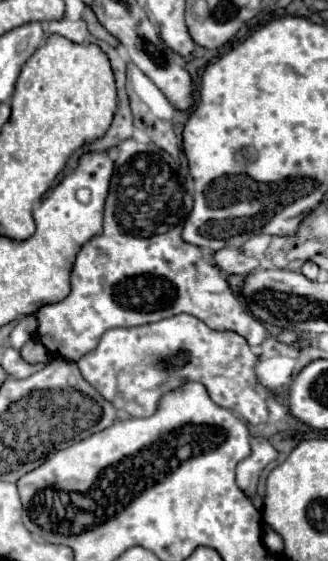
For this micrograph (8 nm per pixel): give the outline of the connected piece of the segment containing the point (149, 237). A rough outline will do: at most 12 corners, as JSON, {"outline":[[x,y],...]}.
{"outline":[[156,145],[116,147],[104,229],[70,295],[36,311],[52,357],[190,313],[270,331],[182,239],[186,189]]}

